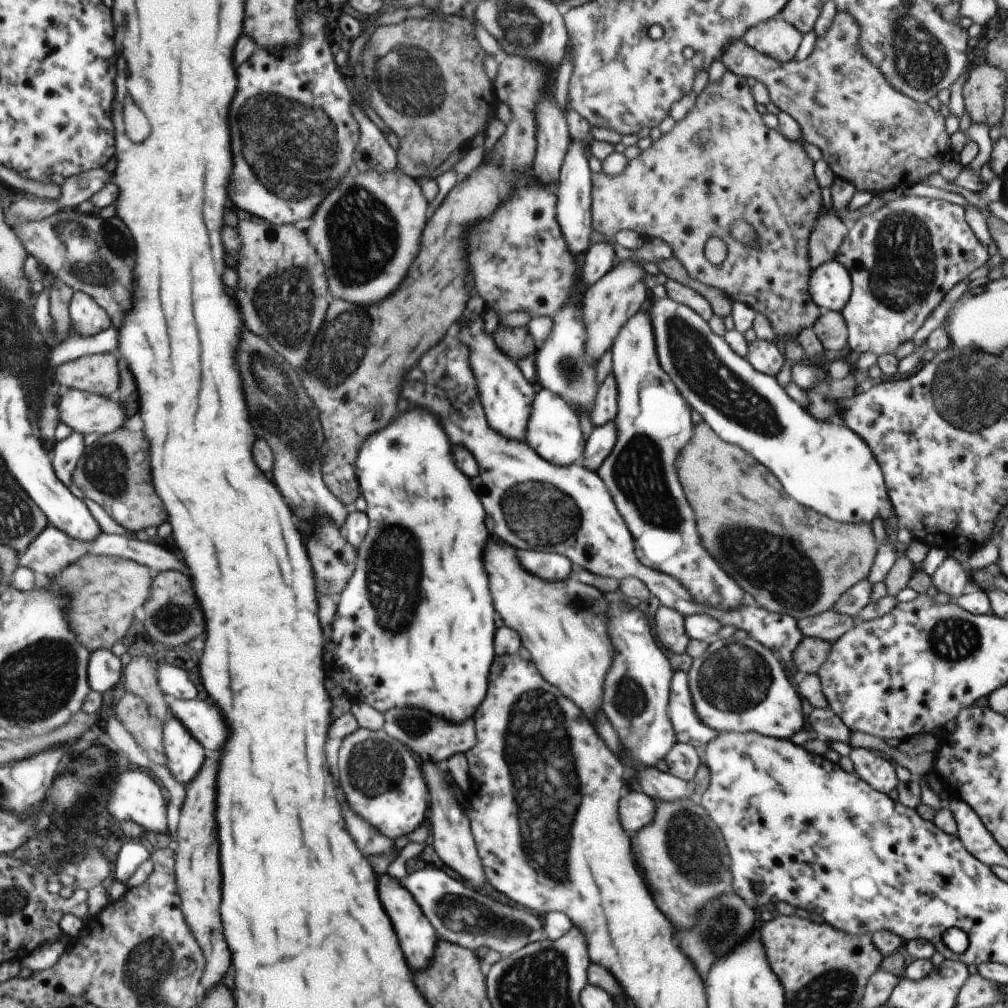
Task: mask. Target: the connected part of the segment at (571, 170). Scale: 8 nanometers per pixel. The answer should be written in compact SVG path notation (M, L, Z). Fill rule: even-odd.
M571 140L570 150L567 151L566 158L563 159L561 172L556 187L558 188L557 221L559 228L562 229L562 235L566 239L567 248L570 249L571 256L574 256L575 262L578 262L579 252L587 248L589 242L589 230L593 220L589 220L589 188L592 188L592 182L589 182L589 168L587 168L587 156L585 156L585 147L581 142Z

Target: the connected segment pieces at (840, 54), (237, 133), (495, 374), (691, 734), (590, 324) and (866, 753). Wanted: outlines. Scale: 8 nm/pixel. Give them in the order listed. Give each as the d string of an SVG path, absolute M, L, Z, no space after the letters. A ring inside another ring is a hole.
M835 12L831 26L823 36L815 36L813 50L803 60L791 59L780 63L749 48L742 39L731 42L719 60L727 71L761 82L770 102L797 122L802 140L821 152L822 159L835 177L851 182L856 190L875 193L891 190L891 186L905 188L923 183L927 176L939 170L943 156L949 152L945 120L927 103L915 102L895 89L879 66L871 64L860 47L861 30L849 12Z
M309 10L299 17L303 40L295 48L269 52L259 48L245 64L239 66L239 92L231 106L231 138L235 152L235 172L231 178L231 200L235 206L259 216L271 224L304 225L311 220L333 188L354 167L355 147L358 144L358 121L353 112L354 92L344 69L335 62L327 38L327 16Z
M470 315L467 321L459 322L459 328L454 325L455 336L458 336L470 351L471 372L475 376L475 386L478 388L486 420L491 428L502 433L507 440L524 440L525 424L531 414L531 400L535 396L535 390L531 388L531 384L525 382L519 368L513 364L513 359L502 352L492 334L484 331L483 315Z
M675 670L670 680L669 717L677 742L690 744L698 751L703 750L705 744L718 734L697 720L691 706L686 673L680 670Z
M633 258L619 260L597 282L582 289L582 310L586 320L586 352L591 360L598 362L599 358L614 344L618 329L633 316L637 310L644 308L647 292L641 284L641 268L631 262Z
M850 748L849 760L853 764L855 776L867 781L871 788L887 793L896 788L898 780L893 770L893 762L887 761L866 748Z

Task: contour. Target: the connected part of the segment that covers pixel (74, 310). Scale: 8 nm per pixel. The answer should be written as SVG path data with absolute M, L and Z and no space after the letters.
M77 291L74 294L70 311L72 329L79 337L92 337L114 326L105 309L86 292Z

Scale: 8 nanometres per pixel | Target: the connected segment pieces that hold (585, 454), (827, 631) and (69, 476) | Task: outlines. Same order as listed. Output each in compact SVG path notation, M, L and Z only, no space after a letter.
M607 420L605 424L592 427L587 440L584 442L579 464L587 470L596 472L598 466L606 459L615 444L615 424L613 420Z
M829 609L815 616L802 618L797 624L802 636L832 643L849 632L856 625L856 621L850 616Z
M73 433L69 438L56 442L52 448L55 472L57 472L57 476L61 478L63 484L67 486L74 484L73 474L75 474L75 470L79 466L79 460L81 460L87 448L83 436L83 433Z

